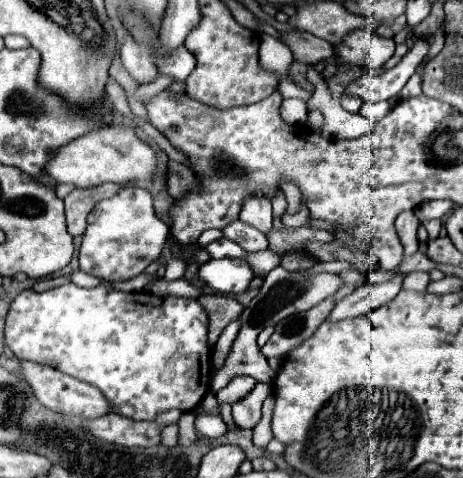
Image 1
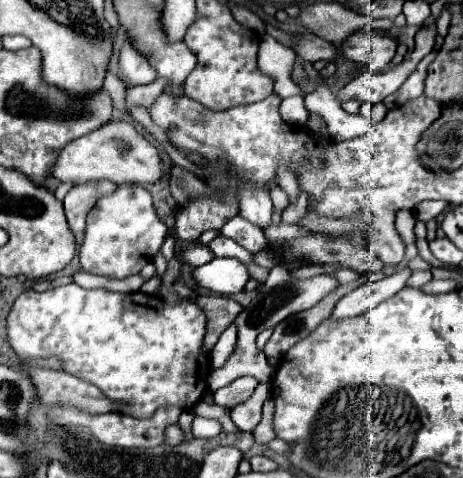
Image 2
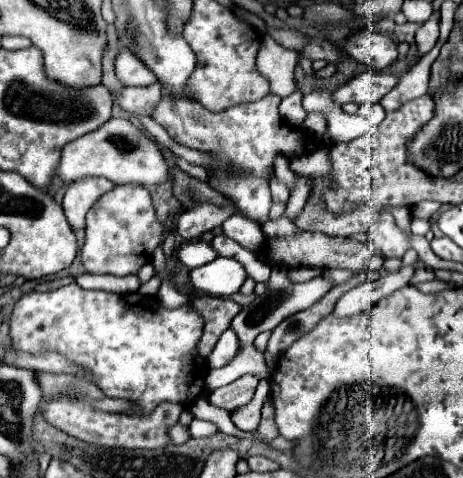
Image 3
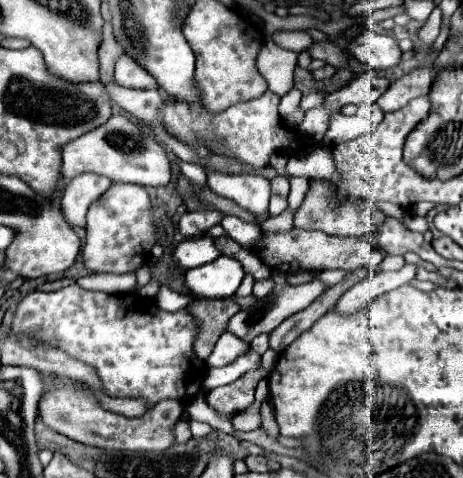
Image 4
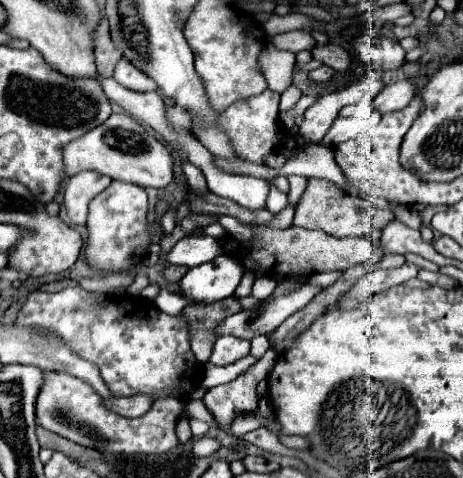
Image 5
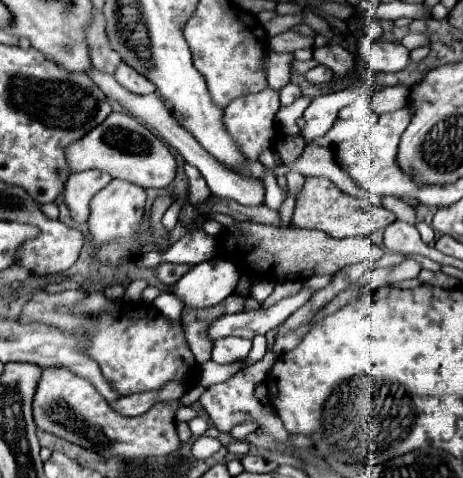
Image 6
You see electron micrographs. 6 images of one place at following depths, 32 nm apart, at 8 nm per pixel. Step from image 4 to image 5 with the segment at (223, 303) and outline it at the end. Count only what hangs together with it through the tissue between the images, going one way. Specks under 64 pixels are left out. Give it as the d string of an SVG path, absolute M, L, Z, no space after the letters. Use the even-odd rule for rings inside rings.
M236 296L224 298L218 304L188 304L182 311L188 322L190 346L198 362L208 362L214 346L214 326L224 320L224 316L236 314L242 310L242 304Z

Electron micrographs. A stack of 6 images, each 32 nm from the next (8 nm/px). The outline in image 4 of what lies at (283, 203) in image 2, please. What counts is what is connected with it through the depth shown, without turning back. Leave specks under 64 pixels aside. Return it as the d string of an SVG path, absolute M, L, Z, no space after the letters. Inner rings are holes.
M277 176L270 181L271 192L279 194L285 198L288 197L290 192L290 184L287 179L281 176Z

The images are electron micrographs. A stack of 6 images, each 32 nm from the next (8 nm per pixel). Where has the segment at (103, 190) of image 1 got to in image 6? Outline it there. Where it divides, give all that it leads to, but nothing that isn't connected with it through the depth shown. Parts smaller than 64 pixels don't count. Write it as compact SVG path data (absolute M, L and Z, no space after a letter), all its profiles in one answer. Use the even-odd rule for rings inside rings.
M84 170L68 176L64 186L64 200L70 208L72 220L86 222L88 220L88 204L112 178L100 170Z

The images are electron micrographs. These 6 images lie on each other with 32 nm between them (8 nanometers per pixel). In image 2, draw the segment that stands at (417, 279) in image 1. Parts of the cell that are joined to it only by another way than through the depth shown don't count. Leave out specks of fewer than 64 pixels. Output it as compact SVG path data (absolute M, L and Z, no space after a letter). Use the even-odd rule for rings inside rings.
M418 270L418 272L414 272L410 278L408 278L408 286L412 286L412 288L420 288L422 284L426 284L426 282L430 282L432 280L432 272L424 272L424 270Z

